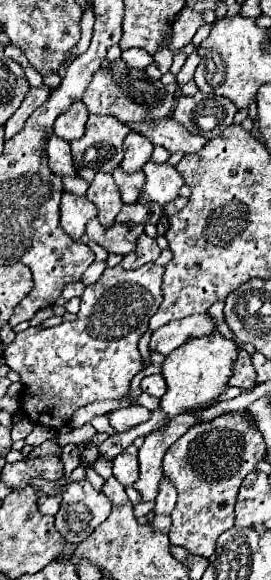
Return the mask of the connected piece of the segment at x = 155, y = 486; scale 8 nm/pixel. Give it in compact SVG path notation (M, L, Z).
M177 415L169 417L165 425L157 431L151 431L145 437L145 443L139 447L139 479L135 489L143 495L143 501L153 501L159 493L159 483L163 479L161 459L165 451L193 425L199 423L197 415Z

